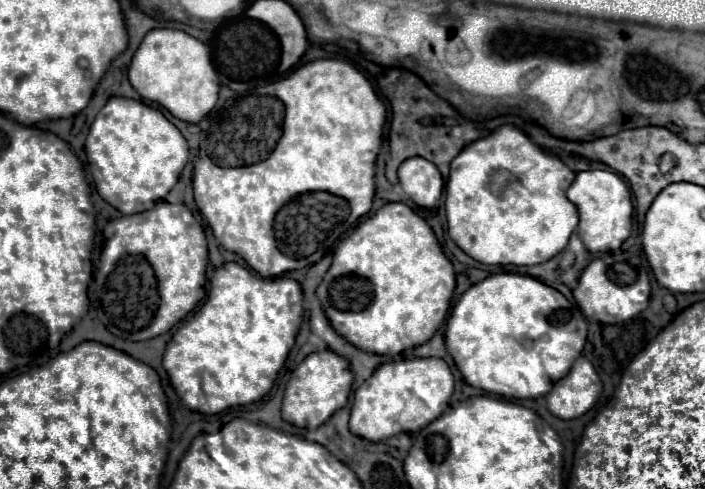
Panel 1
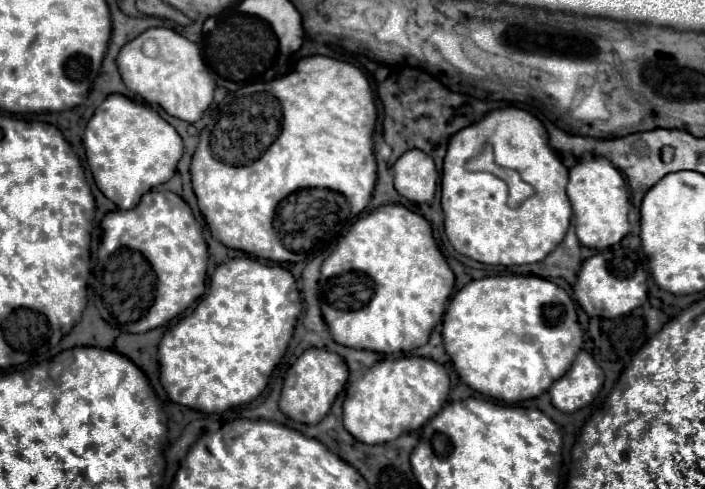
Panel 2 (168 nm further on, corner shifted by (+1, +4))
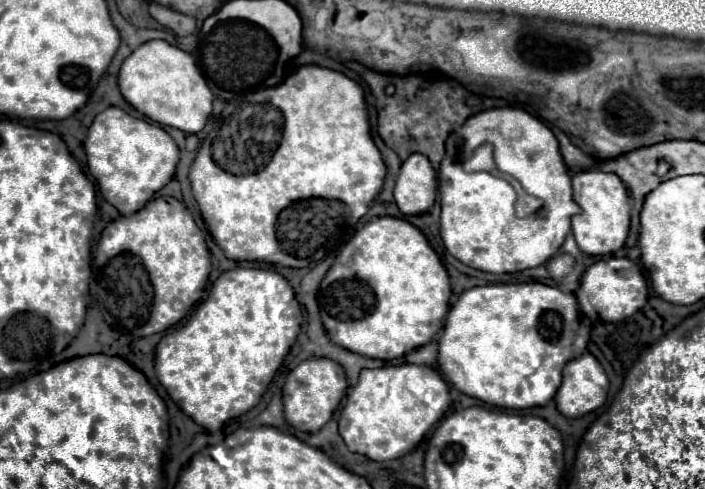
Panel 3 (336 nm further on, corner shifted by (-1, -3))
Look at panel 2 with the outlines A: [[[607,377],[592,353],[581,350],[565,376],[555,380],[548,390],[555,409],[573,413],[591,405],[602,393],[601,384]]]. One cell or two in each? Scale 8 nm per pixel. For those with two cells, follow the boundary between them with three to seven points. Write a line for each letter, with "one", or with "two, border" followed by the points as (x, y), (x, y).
A: one

